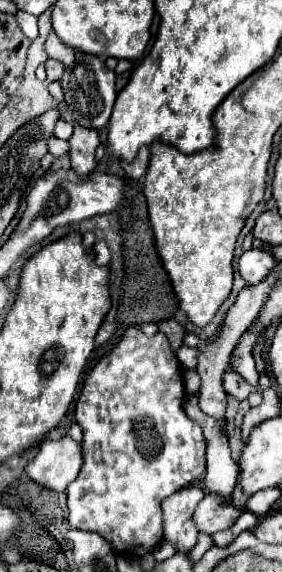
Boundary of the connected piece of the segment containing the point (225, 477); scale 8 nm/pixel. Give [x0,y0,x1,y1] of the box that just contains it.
[185,398,239,498]

